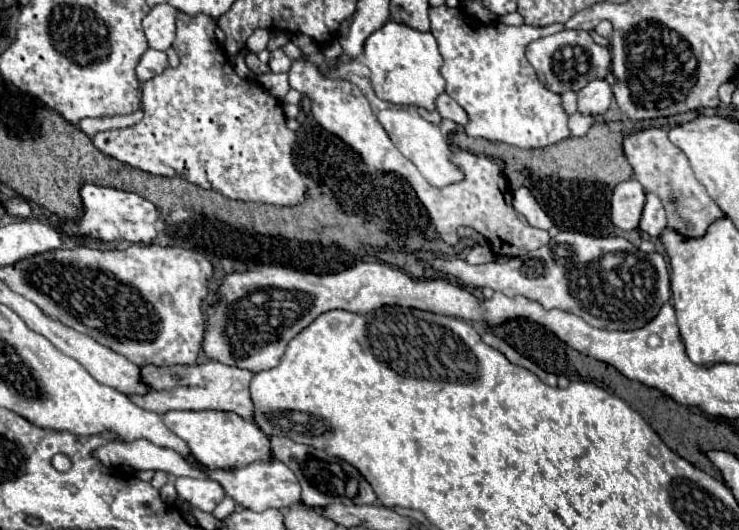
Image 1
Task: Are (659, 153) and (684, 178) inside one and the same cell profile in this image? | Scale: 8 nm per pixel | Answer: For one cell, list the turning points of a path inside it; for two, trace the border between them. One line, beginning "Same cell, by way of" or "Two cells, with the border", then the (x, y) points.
Same cell, by way of (665, 172)

